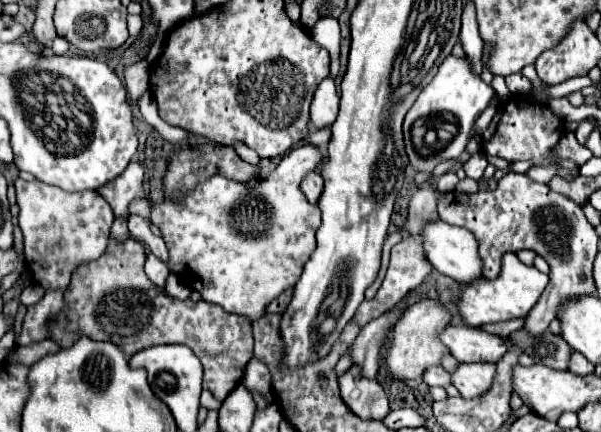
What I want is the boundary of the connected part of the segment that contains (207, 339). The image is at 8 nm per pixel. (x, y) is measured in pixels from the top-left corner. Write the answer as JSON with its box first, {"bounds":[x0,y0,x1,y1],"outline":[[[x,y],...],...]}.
{"bounds":[51,237,253,401],"outline":[[[131,237],[123,245],[109,241],[105,255],[101,255],[93,263],[77,267],[73,277],[71,277],[71,283],[65,291],[67,311],[57,315],[55,321],[51,323],[51,339],[55,343],[59,343],[61,347],[71,347],[75,343],[75,339],[79,339],[81,335],[87,335],[89,339],[95,339],[95,341],[115,343],[117,347],[121,347],[121,351],[127,357],[135,355],[141,349],[159,345],[159,343],[187,345],[199,357],[201,365],[203,365],[203,389],[209,389],[215,399],[223,401],[241,383],[243,371],[245,371],[249,359],[253,357],[251,323],[245,317],[227,313],[219,305],[211,305],[207,301],[195,303],[191,299],[181,301],[181,299],[169,297],[161,287],[153,285],[147,279],[147,275],[143,271],[145,257],[147,257],[145,245]]]}

